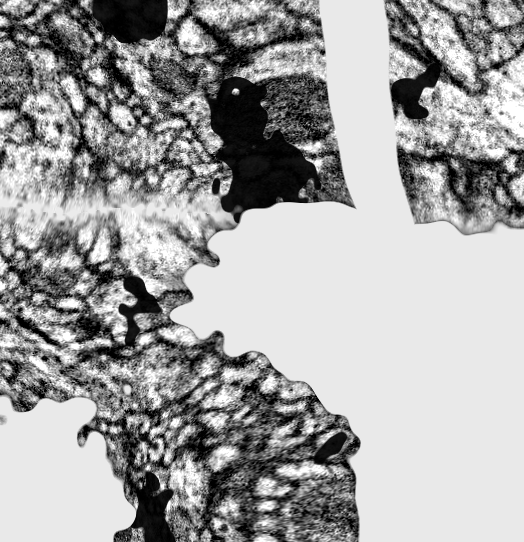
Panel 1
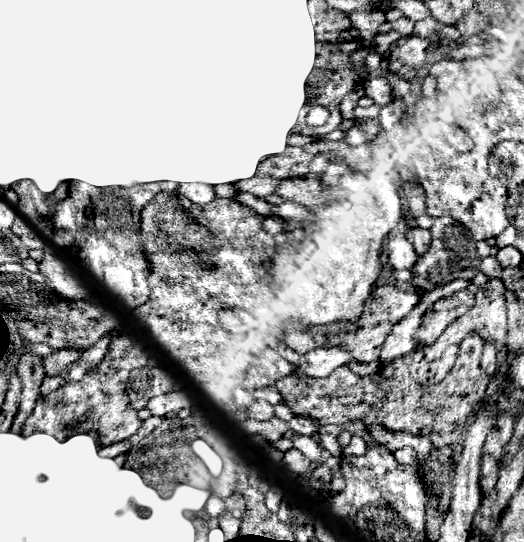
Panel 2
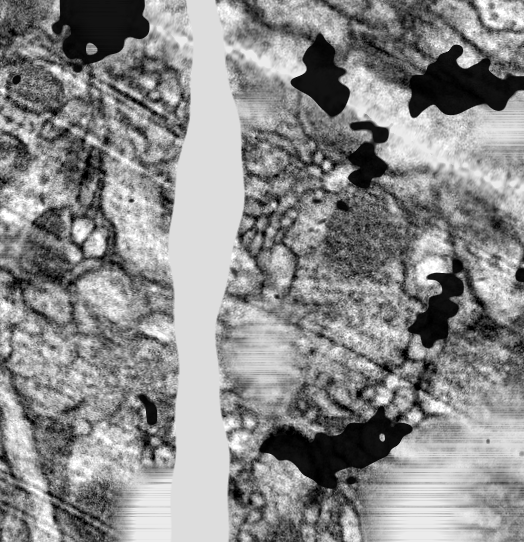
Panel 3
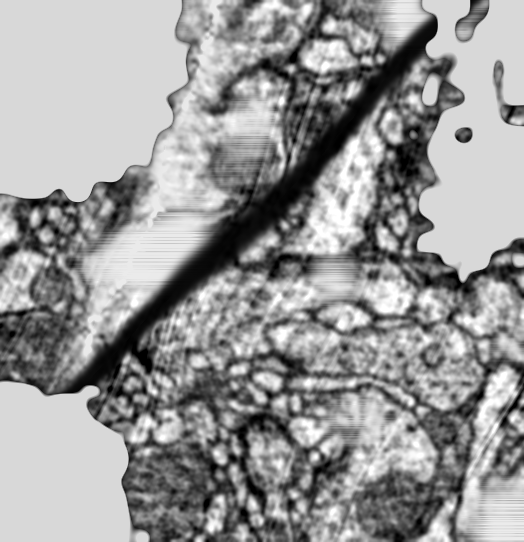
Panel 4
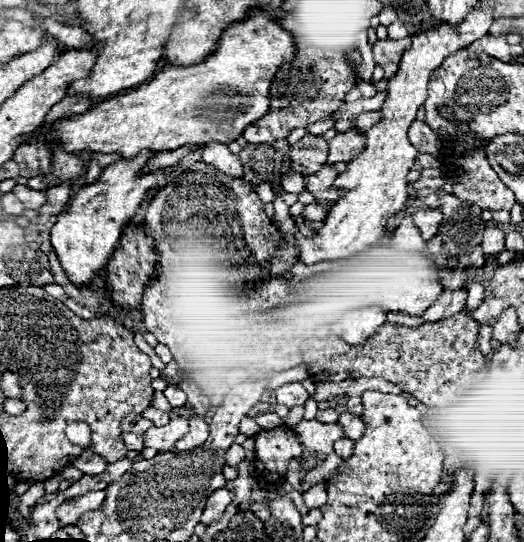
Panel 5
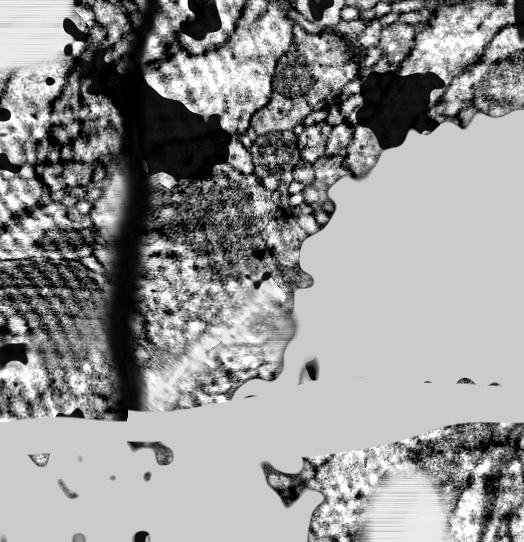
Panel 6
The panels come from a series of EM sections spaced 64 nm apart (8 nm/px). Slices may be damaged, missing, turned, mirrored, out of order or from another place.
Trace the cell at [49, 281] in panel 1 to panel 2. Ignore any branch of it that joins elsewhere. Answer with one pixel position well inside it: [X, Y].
[452, 257]

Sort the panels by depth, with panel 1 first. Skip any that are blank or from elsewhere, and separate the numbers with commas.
1, 2, 3, 4, 5, 6

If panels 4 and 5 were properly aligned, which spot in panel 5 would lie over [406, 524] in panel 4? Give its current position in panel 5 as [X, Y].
[416, 530]

